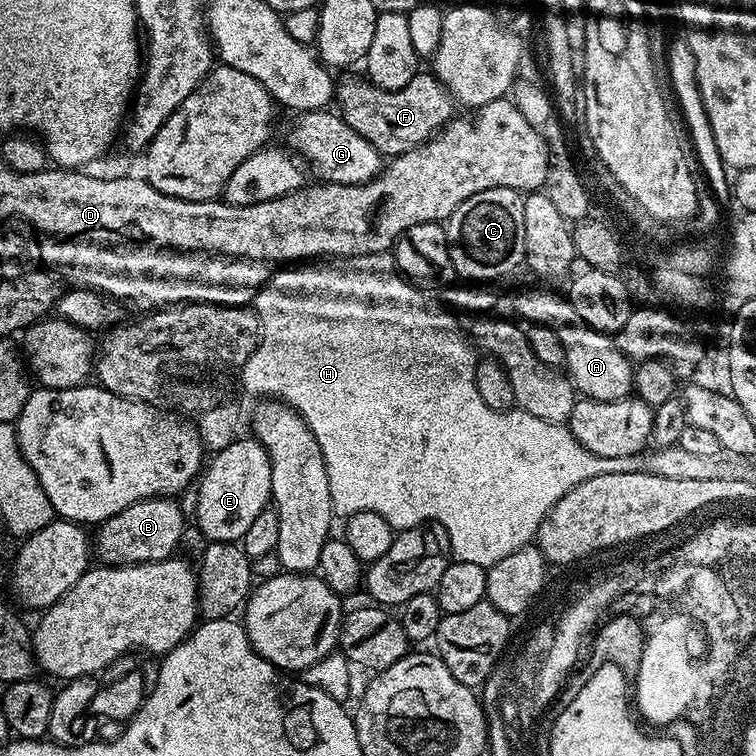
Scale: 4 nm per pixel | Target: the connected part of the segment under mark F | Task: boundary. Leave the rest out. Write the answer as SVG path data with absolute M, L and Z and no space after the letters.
M428 70L417 71L414 78L410 78L410 82L406 82L406 86L402 90L382 90L378 85L372 83L367 78L361 80L340 80L338 87L335 89L335 103L340 103L339 111L344 117L344 121L354 130L358 130L358 134L362 134L362 138L366 138L366 142L370 142L380 152L381 157L391 158L401 156L410 150L422 147L426 141L432 139L449 120L453 119L454 101L449 94L446 85L443 84L438 77Z

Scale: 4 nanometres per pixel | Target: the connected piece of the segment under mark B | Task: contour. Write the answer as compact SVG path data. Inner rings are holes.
M155 496L149 500L135 500L126 510L114 514L94 532L94 556L101 565L145 564L169 559L184 536L184 512L175 499Z

